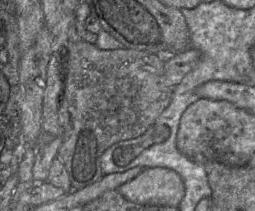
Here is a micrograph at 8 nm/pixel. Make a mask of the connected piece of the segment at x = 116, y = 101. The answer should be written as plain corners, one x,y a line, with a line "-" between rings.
69,41
65,48
65,64
64,64
64,89
59,106
59,122
62,127
62,143
59,147
57,157
64,164
69,179
71,182
72,190
83,189
96,181
100,180
104,175
101,171
100,160
102,154
112,145
119,141
125,141
137,138
144,134
149,127
151,127
161,113
168,107
171,102
173,89
165,83
165,60
161,59
158,55
147,51
140,51
130,48
120,48
114,50
102,50
99,49
95,44
80,41
71,42

